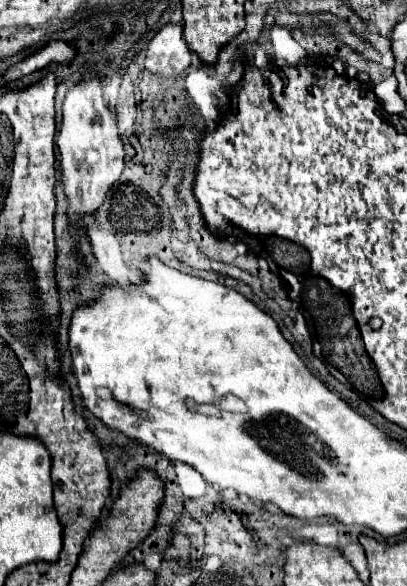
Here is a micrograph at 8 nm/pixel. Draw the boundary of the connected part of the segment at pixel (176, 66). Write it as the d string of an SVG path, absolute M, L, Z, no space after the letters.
M183 22L165 24L157 30L147 48L145 68L161 76L179 76L191 64L191 52L183 38Z

